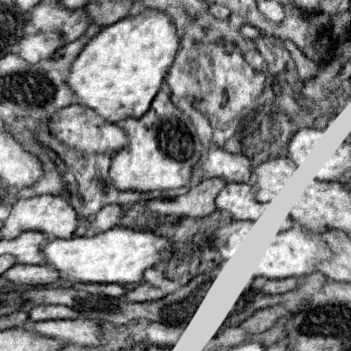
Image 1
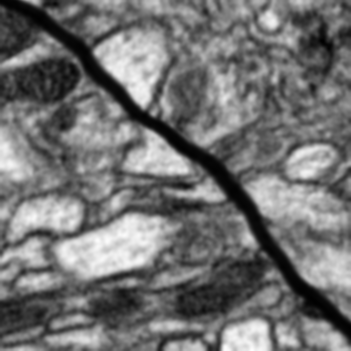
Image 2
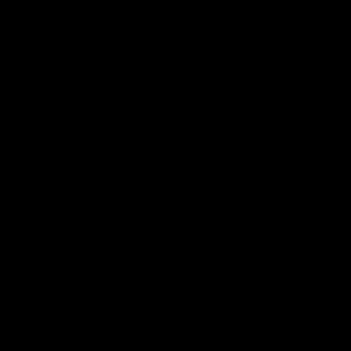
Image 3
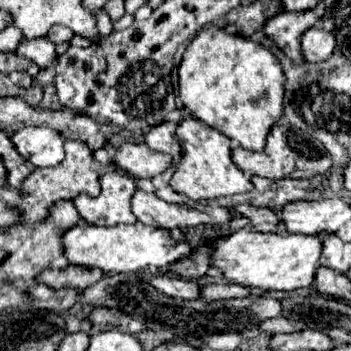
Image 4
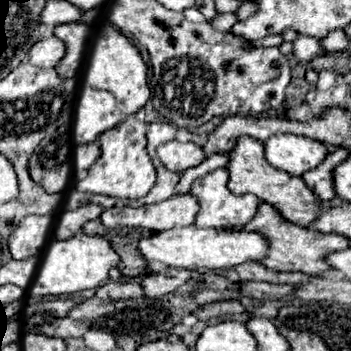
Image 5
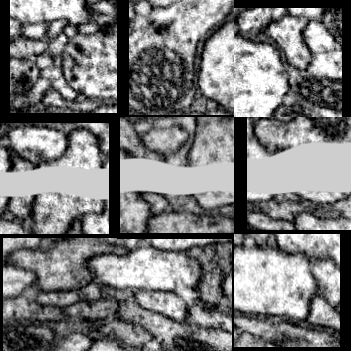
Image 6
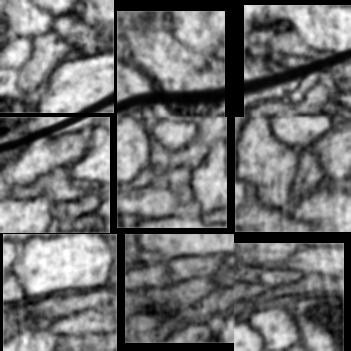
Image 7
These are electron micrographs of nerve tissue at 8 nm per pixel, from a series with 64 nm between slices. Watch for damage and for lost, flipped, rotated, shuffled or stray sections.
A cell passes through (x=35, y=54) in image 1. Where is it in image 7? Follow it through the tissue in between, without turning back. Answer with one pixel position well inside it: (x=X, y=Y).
(x=15, y=55)

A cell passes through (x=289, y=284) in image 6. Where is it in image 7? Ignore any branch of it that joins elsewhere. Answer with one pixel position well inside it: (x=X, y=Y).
(x=82, y=262)

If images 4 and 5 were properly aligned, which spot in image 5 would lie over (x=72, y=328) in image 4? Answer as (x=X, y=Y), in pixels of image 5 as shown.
(x=262, y=319)

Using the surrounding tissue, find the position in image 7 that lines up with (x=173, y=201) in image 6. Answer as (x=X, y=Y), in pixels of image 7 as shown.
(x=169, y=170)

